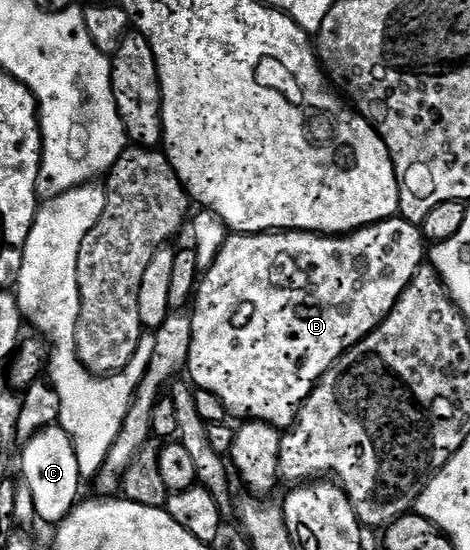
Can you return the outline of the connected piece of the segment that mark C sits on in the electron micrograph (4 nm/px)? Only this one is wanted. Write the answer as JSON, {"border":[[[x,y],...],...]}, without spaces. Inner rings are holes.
{"border":[[[55,424],[44,428],[38,434],[28,439],[22,449],[21,481],[32,488],[32,499],[39,523],[63,522],[74,511],[79,501],[78,489],[84,483],[84,476],[80,472],[80,464],[76,464],[76,448],[74,442],[63,430],[61,425]]]}

